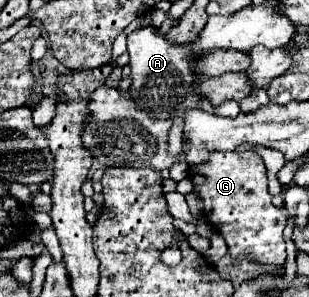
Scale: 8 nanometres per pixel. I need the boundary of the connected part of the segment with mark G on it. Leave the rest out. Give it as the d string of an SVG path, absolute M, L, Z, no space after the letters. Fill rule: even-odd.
M211 153L207 165L191 167L193 193L205 205L205 219L223 235L227 241L231 257L237 257L243 251L251 251L259 263L285 263L285 213L271 203L267 191L267 169L259 153Z

